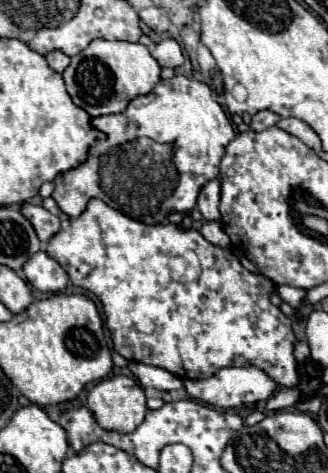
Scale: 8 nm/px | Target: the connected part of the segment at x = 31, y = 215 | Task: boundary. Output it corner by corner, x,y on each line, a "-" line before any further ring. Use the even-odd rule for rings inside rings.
23,203
21,205
21,215
33,225
37,237
41,243
47,243
59,229
61,229
61,221
59,217
51,215
45,207
41,205
31,205
31,203

